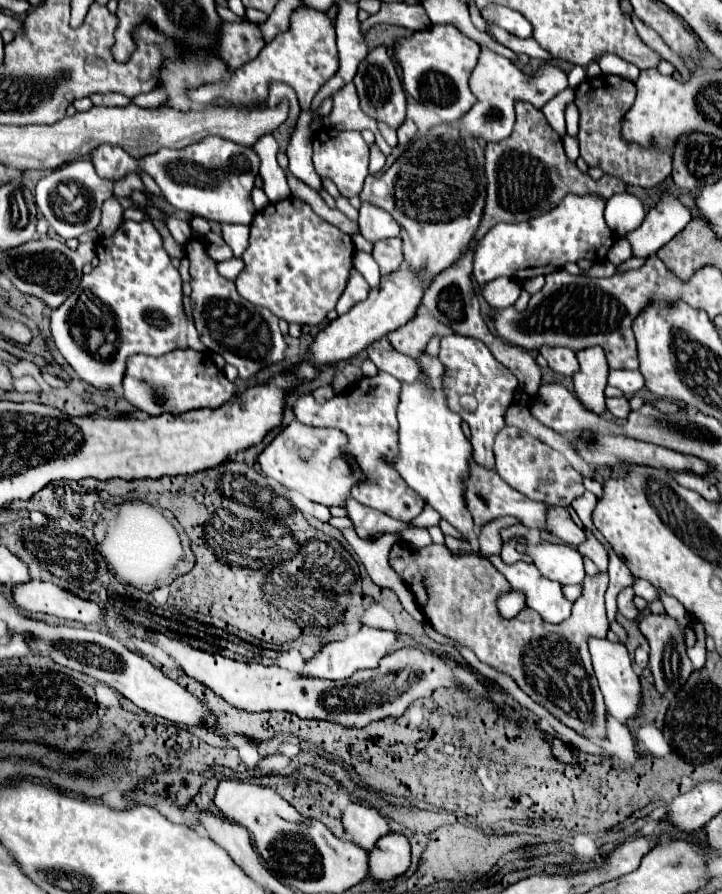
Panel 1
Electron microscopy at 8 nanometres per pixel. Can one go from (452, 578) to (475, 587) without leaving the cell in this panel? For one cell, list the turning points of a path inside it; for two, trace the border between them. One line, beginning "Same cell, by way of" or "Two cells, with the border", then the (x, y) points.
Same cell, by way of (450, 575)

